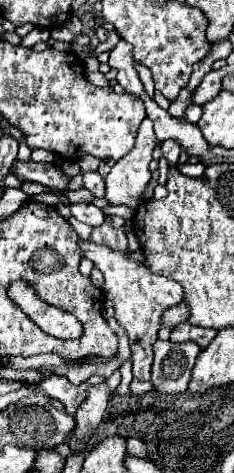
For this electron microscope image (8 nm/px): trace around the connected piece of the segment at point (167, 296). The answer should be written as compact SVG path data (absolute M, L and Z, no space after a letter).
M78 238L78 246L84 258L92 260L96 268L104 274L104 294L114 302L116 320L126 328L130 336L132 360L134 360L134 378L136 380L150 380L150 366L152 366L152 344L158 340L158 330L162 326L162 312L170 306L176 306L184 298L182 286L166 276L152 274L144 264L130 258L130 252L112 250L102 244L94 244L92 240Z

